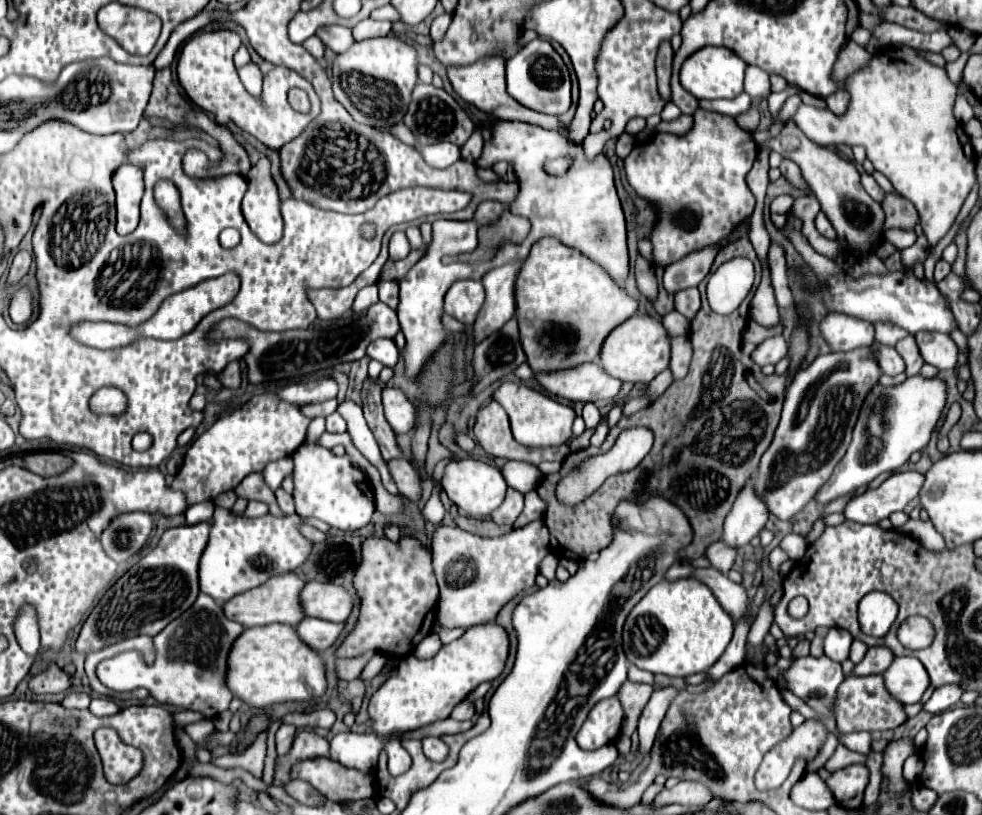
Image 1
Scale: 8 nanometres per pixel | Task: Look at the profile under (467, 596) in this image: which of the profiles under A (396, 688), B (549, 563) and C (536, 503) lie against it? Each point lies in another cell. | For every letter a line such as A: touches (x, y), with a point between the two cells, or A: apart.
A: touches (480, 623)
B: touches (541, 561)
C: touches (527, 523)

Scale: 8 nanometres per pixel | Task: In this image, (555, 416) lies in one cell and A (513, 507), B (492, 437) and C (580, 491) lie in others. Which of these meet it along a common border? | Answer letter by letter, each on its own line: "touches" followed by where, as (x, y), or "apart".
A: apart
B: touches (511, 429)
C: apart

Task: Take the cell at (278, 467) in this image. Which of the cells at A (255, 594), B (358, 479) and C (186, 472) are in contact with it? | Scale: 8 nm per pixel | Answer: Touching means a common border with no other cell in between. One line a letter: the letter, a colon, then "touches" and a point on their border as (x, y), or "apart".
A: apart
B: touches (293, 464)
C: touches (275, 460)

